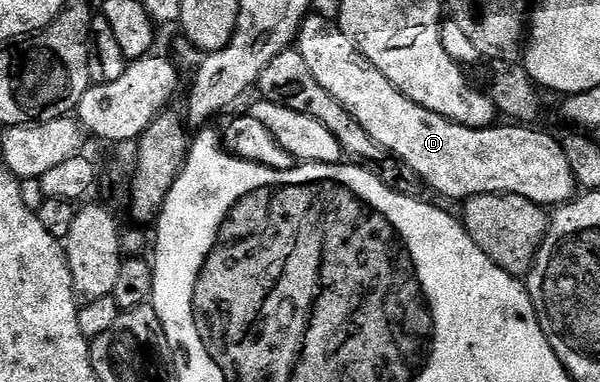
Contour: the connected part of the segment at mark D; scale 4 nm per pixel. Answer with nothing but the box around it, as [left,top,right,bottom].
[296,17,576,208]

